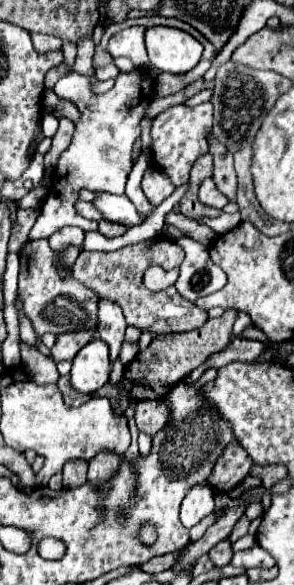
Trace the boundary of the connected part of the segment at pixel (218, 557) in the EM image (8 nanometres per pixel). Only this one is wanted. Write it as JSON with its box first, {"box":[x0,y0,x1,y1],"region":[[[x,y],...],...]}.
{"box":[208,538,234,568],"region":[[[226,538],[226,540],[222,540],[218,546],[214,546],[214,548],[208,552],[208,556],[210,556],[210,560],[214,562],[214,566],[216,566],[216,568],[226,566],[226,564],[230,562],[232,554],[234,554],[234,552],[232,552],[232,548],[230,548],[228,538]]]}

